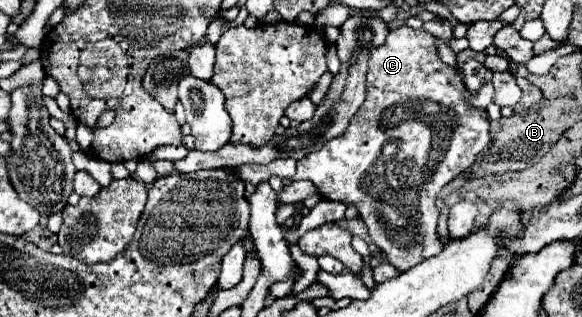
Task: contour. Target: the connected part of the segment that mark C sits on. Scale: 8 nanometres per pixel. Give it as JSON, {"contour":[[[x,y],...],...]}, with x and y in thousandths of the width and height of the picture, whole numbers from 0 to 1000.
{"contour":[[[691,79],[670,98],[660,142],[639,155],[629,230],[629,312],[605,369],[595,420],[564,445],[550,476],[519,495],[498,565],[536,571],[557,628],[588,634],[595,647],[605,640],[629,703],[639,767],[660,792],[663,817],[684,855],[701,855],[732,804],[759,792],[759,767],[749,754],[749,621],[766,577],[811,527],[838,457],[838,356],[808,331],[804,287],[797,281],[784,211],[770,211],[756,192],[739,104]]]}

